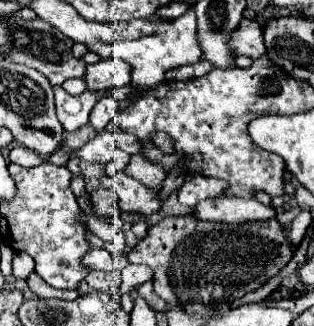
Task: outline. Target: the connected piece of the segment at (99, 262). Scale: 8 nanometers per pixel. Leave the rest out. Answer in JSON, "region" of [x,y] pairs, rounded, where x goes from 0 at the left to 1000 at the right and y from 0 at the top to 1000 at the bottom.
{"region":[[[296,761],[271,785],[271,816],[290,816],[290,828],[360,828],[366,804],[334,761]]]}

